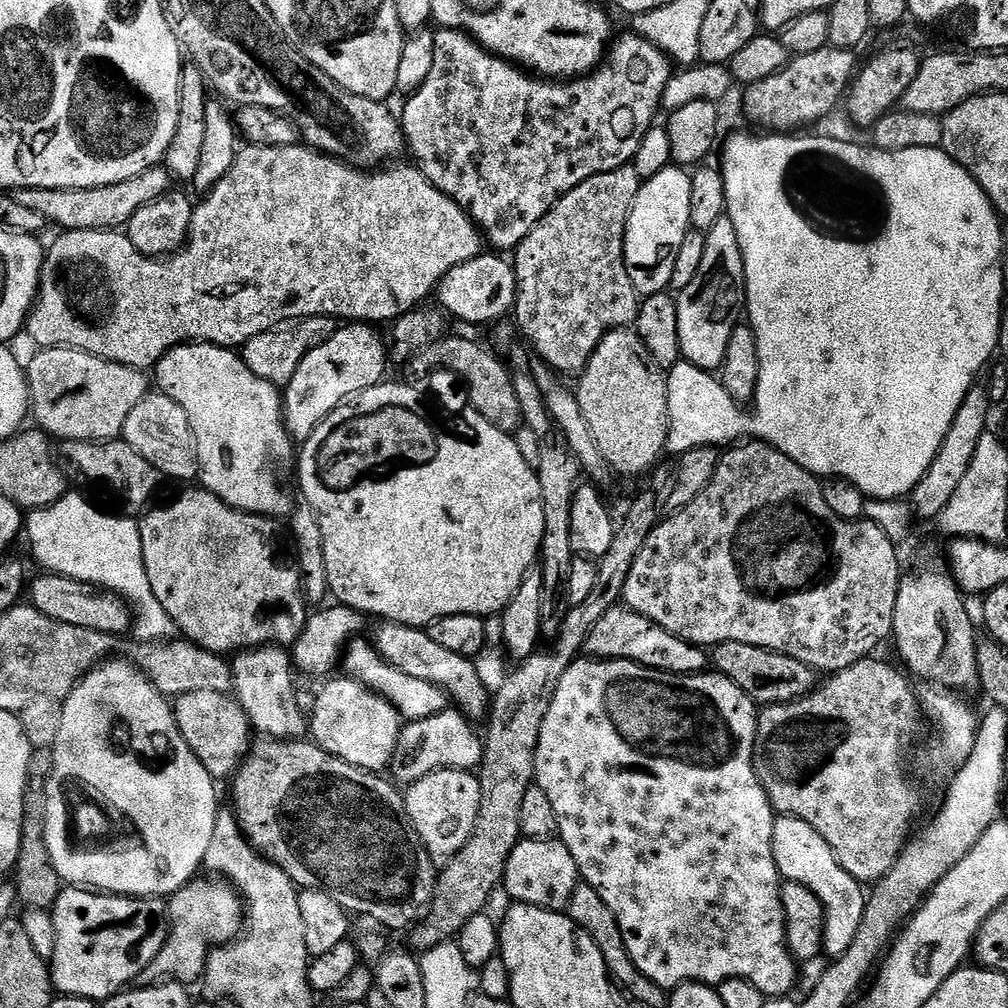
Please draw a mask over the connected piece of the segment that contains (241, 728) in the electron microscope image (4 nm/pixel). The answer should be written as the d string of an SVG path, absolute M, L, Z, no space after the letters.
M190 690L190 694L175 697L174 711L176 724L180 727L182 738L190 746L192 752L202 763L204 769L212 775L213 780L223 782L224 779L235 777L241 764L249 759L250 749L254 743L254 729L248 719L248 711L241 706L235 695L218 690Z

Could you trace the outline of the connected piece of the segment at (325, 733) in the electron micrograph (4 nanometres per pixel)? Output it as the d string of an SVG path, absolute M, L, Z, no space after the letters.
M329 679L329 684L316 692L316 705L310 714L311 739L340 760L365 768L367 772L383 773L399 746L401 714L386 697L367 688L360 680L343 679Z

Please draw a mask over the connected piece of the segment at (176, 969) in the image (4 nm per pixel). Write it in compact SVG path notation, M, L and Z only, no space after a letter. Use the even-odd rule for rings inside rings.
M194 878L185 888L172 893L167 901L171 928L166 946L152 965L140 975L139 983L151 986L171 978L176 982L199 981L208 967L208 954L213 948L232 943L246 924L246 904L239 891L223 878Z

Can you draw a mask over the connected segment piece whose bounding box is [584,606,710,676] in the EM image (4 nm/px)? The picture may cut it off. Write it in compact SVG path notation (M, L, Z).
M627 606L606 610L606 614L598 618L598 626L594 626L590 638L586 638L584 652L597 660L632 660L636 664L644 664L647 668L656 668L660 672L673 672L679 676L699 674L710 664L709 653L703 647L670 634L650 618L633 612Z

